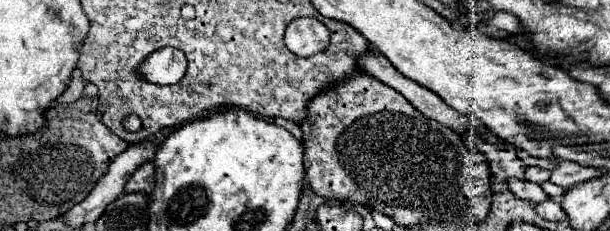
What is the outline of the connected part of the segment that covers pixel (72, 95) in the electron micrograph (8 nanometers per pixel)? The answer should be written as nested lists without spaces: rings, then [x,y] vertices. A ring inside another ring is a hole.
[[[73,70],[73,72],[71,72],[69,88],[57,98],[57,102],[59,102],[59,104],[71,104],[71,102],[79,100],[79,96],[81,96],[81,92],[83,92],[83,84],[85,84],[85,80],[81,78],[81,74],[79,74],[77,70]]]

